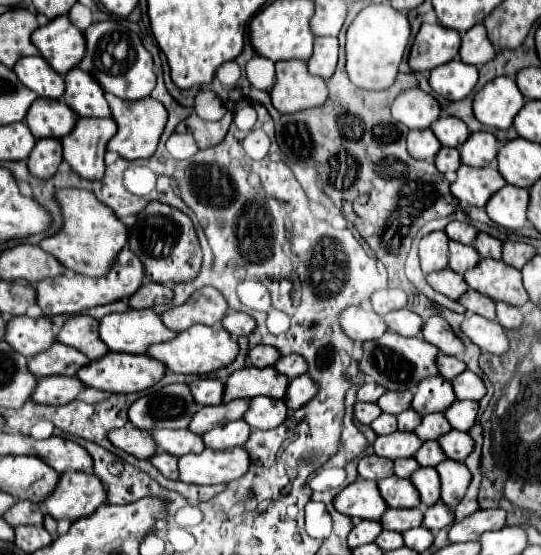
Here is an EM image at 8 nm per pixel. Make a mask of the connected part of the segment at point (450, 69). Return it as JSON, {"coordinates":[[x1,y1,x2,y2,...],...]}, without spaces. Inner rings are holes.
{"coordinates":[[462,60,446,62,430,72,430,86,436,94,448,100,466,98,478,82,478,68,464,64]]}

